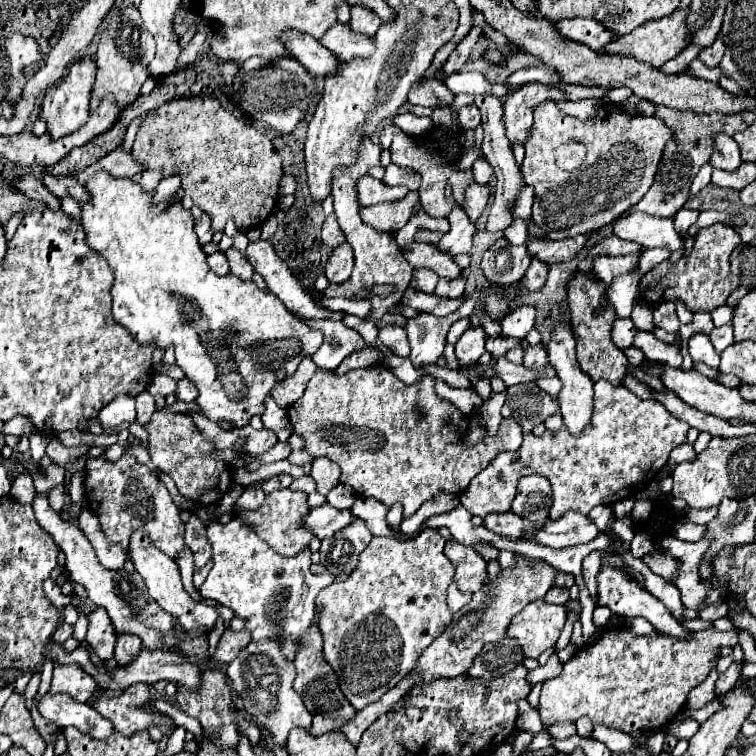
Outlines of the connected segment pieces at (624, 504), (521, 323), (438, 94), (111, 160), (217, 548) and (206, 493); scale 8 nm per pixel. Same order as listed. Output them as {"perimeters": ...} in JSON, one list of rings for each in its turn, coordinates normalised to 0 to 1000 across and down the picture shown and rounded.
{"perimeters":[[[[824,659],[819,664],[811,667],[811,675],[813,675],[813,683],[816,685],[824,685],[824,683],[832,683],[835,680],[835,672],[840,667],[840,659]]],[[[692,402],[687,407],[681,407],[676,415],[671,415],[663,426],[665,434],[665,444],[676,444],[676,447],[687,447],[692,450],[697,444],[697,439],[705,434],[708,429],[708,405]]],[[[575,103],[570,106],[552,106],[546,119],[541,122],[541,135],[565,140],[565,143],[597,143],[602,124]]],[[[149,198],[144,201],[142,206],[136,206],[134,212],[128,212],[123,220],[118,220],[112,228],[104,228],[99,235],[104,243],[112,246],[112,241],[118,238],[118,233],[123,233],[123,228],[139,222],[147,233],[152,235],[173,235],[176,230],[187,228],[187,220],[181,220],[173,209],[173,204],[165,204],[165,201],[157,201],[157,198]]],[[[316,683],[306,685],[300,693],[290,693],[290,690],[279,690],[274,696],[274,714],[282,722],[282,751],[274,762],[274,767],[269,770],[269,775],[263,778],[269,791],[279,791],[295,802],[303,802],[313,817],[324,820],[324,836],[329,836],[332,849],[345,849],[345,847],[356,847],[356,844],[369,844],[372,852],[372,862],[382,876],[390,876],[396,852],[401,849],[401,844],[409,839],[409,831],[414,828],[414,791],[422,786],[425,778],[435,775],[440,770],[440,759],[430,757],[430,759],[411,759],[409,749],[411,749],[411,728],[398,728],[398,733],[382,738],[382,735],[372,735],[366,733],[348,712],[343,712],[343,706],[324,693]]],[[[205,542],[200,556],[189,566],[197,574],[200,611],[229,632],[239,656],[245,656],[261,667],[284,667],[295,659],[295,653],[306,643],[306,622],[298,611],[274,606],[274,601],[282,595],[282,590],[266,579],[263,569],[255,563],[255,558],[247,548]]]]}

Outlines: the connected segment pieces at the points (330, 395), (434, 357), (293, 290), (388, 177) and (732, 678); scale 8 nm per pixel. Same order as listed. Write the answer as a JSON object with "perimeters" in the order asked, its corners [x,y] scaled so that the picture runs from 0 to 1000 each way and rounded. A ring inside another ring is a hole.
{"perimeters":[[[[509,484],[472,487],[454,497],[446,497],[438,489],[419,489],[403,513],[403,521],[380,540],[380,553],[385,558],[388,574],[403,582],[401,595],[406,601],[414,606],[435,606],[451,619],[451,640],[464,643],[475,656],[501,661],[512,672],[530,667],[533,685],[541,685],[562,661],[570,661],[578,651],[610,653],[615,643],[620,643],[620,638],[631,630],[631,624],[636,624],[657,601],[684,595],[692,582],[689,563],[684,558],[665,556],[655,579],[642,577],[636,587],[615,590],[610,577],[620,566],[620,550],[610,548],[597,532],[583,529],[573,513],[575,500],[562,500],[554,513],[552,508],[536,511]],[[552,534],[562,542],[562,558],[552,558],[546,548],[546,537]]],[[[618,389],[612,392],[614,397],[607,410],[602,410],[594,418],[581,419],[557,413],[554,421],[546,421],[537,429],[536,435],[544,460],[541,474],[549,481],[549,487],[578,481],[591,455],[590,444],[597,429],[607,421],[624,417],[630,397]]],[[[340,317],[329,323],[327,341],[335,349],[337,360],[343,360],[351,368],[356,384],[364,392],[369,392],[369,397],[385,413],[393,413],[401,421],[435,421],[435,423],[454,421],[454,413],[438,413],[438,410],[433,413],[430,407],[414,402],[411,389],[398,381],[398,376],[382,360],[380,349],[364,336],[361,325],[353,317]]],[[[517,214],[509,222],[507,241],[515,243],[515,246],[536,246],[541,251],[552,251],[554,243],[557,243],[557,233],[549,230],[546,225],[541,225],[541,222],[533,222],[533,220],[525,220],[525,217]]],[[[970,876],[970,878],[951,894],[951,899],[948,899],[948,905],[946,905],[946,921],[956,921],[959,915],[964,915],[964,913],[975,905],[975,899],[980,897],[980,884],[983,884],[983,878],[985,878],[985,876]]]]}

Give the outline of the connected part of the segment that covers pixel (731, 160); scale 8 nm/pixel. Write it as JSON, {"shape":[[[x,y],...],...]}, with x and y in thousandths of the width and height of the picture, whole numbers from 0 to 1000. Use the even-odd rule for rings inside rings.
{"shape":[[[954,177],[954,183],[948,183],[946,188],[946,201],[940,206],[940,220],[943,222],[954,222],[954,225],[962,225],[962,228],[970,228],[980,220],[980,204],[978,204],[978,193],[970,183],[959,183]]]}

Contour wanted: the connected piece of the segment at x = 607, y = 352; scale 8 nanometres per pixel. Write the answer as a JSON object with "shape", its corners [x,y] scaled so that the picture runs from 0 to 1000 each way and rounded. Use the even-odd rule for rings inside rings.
{"shape":[[[763,360],[758,365],[758,370],[750,376],[750,386],[753,386],[758,439],[761,439],[761,447],[763,447],[763,476],[766,476],[769,489],[784,505],[798,500],[798,503],[811,505],[811,511],[821,511],[824,500],[829,497],[829,471],[816,458],[811,458],[811,452],[808,452],[808,434],[811,434],[813,415],[811,415],[808,407],[800,407],[792,415],[787,415],[790,407],[798,402],[800,376],[798,373],[784,373],[776,365],[771,365],[769,360]]]}

